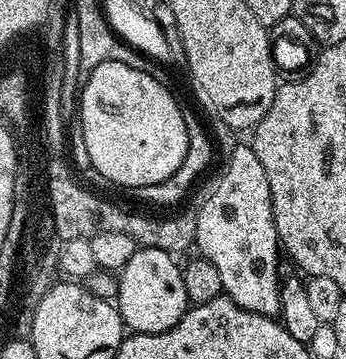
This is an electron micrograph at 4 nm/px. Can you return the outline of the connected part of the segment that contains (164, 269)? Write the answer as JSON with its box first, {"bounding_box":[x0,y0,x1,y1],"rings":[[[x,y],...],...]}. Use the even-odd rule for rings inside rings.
{"bounding_box":[117,246,189,334],"rings":[[[139,246],[129,259],[129,264],[125,264],[125,268],[118,271],[117,277],[119,315],[123,317],[123,325],[128,331],[136,334],[156,334],[172,330],[189,309],[180,263],[161,248]]]}

